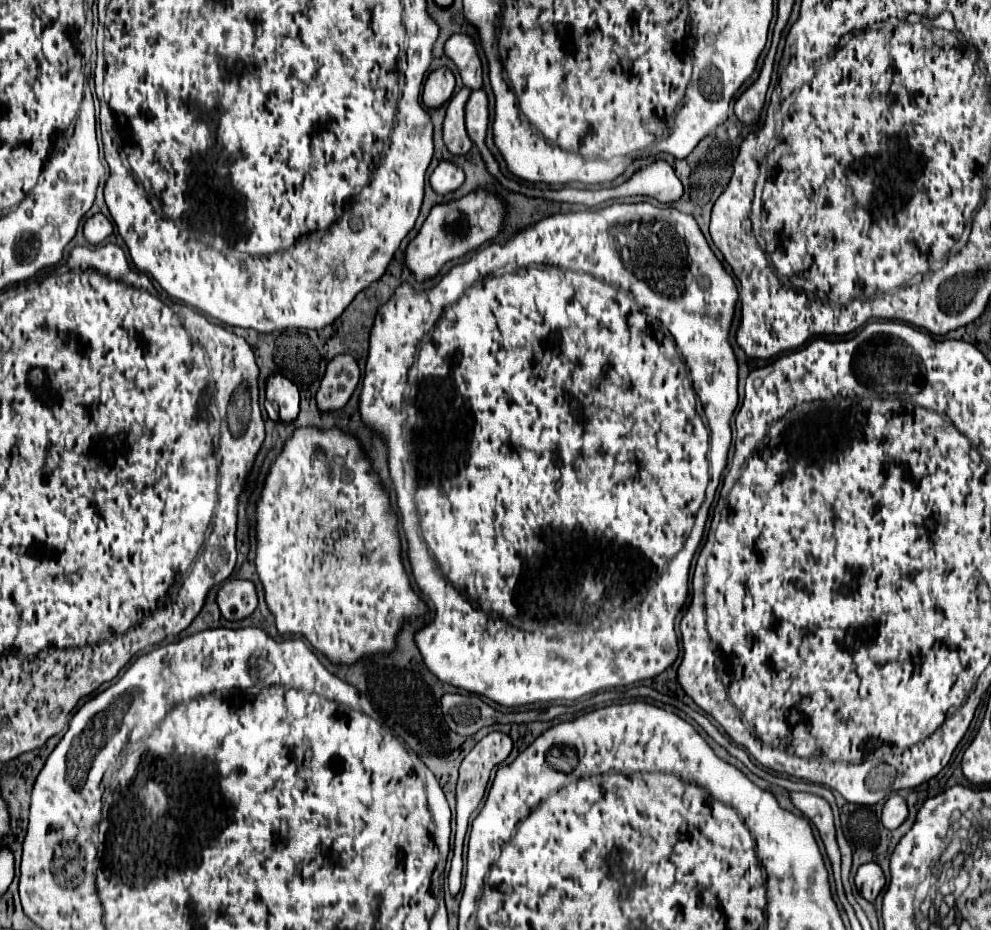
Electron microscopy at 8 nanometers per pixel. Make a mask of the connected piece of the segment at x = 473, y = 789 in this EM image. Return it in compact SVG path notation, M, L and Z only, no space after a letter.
M494 731L490 735L486 735L482 741L476 743L476 747L464 757L462 765L460 765L460 777L458 777L458 787L456 787L456 845L454 845L454 857L452 857L452 865L450 865L450 873L448 873L448 887L450 893L456 895L460 892L460 881L462 881L462 841L466 835L466 827L468 827L468 819L472 815L472 811L480 805L488 779L490 779L490 771L494 769L494 765L502 763L512 751L512 739L500 731Z

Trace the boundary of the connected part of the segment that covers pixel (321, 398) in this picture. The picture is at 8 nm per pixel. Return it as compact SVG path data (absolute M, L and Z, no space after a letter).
M348 353L336 355L328 363L328 371L316 393L318 407L322 411L342 409L352 397L358 381L360 381L360 369L358 369L356 359Z

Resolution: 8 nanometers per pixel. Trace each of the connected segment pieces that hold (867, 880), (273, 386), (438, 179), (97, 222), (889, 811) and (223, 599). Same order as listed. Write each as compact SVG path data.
M864 863L858 869L854 883L866 901L874 901L878 897L878 893L882 891L882 887L886 885L886 877L878 863Z
M272 373L266 379L266 401L264 401L266 413L272 421L294 421L300 409L300 397L298 387L284 377L282 373Z
M442 161L430 175L430 185L436 193L450 193L458 189L464 181L464 169L452 161Z
M102 213L92 215L92 217L84 223L84 237L86 237L88 243L92 243L92 245L100 245L110 233L112 233L112 223L110 223L110 219L104 217Z
M894 795L882 809L882 823L886 829L898 829L908 819L908 805L902 795Z
M242 579L226 581L216 593L216 603L220 607L220 613L228 621L240 621L252 615L252 611L258 605L254 583L248 583Z

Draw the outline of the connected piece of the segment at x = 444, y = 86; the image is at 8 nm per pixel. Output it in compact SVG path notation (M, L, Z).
M440 67L428 75L424 83L422 99L428 107L440 107L452 97L454 87L456 87L454 73L448 67Z

